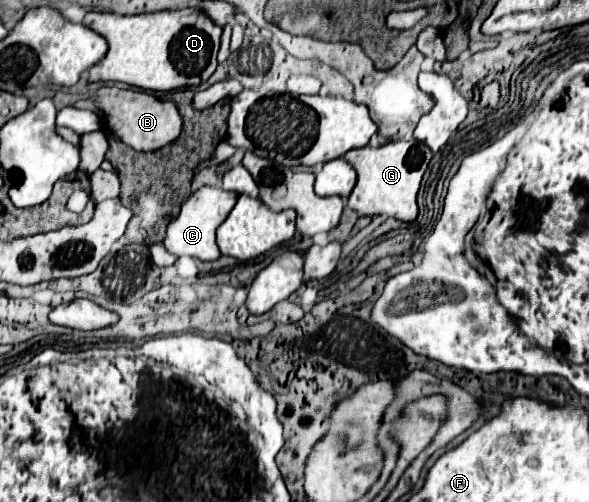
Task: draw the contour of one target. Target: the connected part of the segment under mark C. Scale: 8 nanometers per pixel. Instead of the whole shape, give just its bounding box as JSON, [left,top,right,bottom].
[164,186,238,260]

